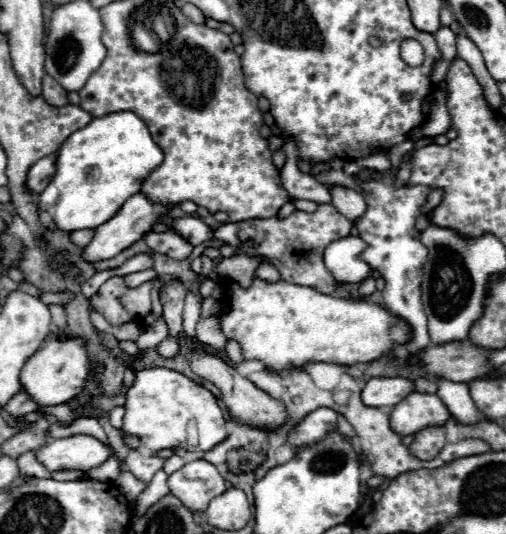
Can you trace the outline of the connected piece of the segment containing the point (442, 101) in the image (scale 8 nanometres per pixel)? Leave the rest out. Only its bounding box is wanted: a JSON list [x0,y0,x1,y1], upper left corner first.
[422,90,450,136]

